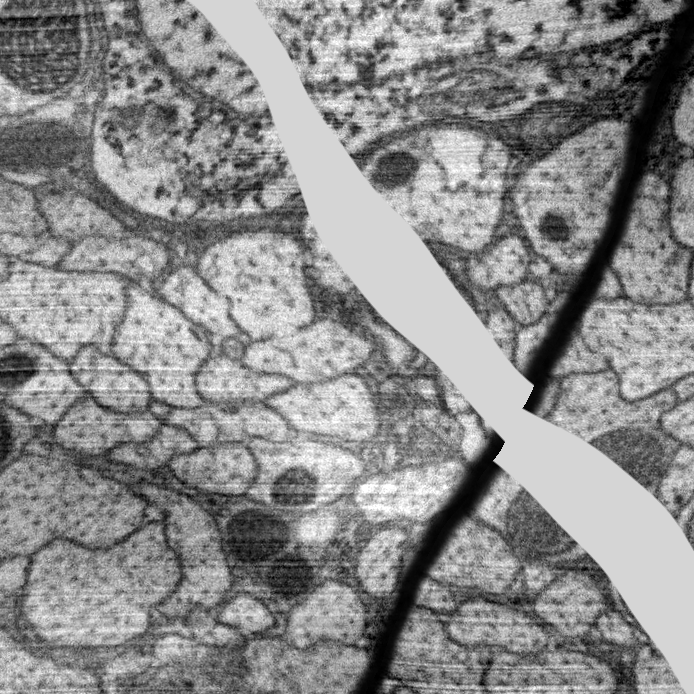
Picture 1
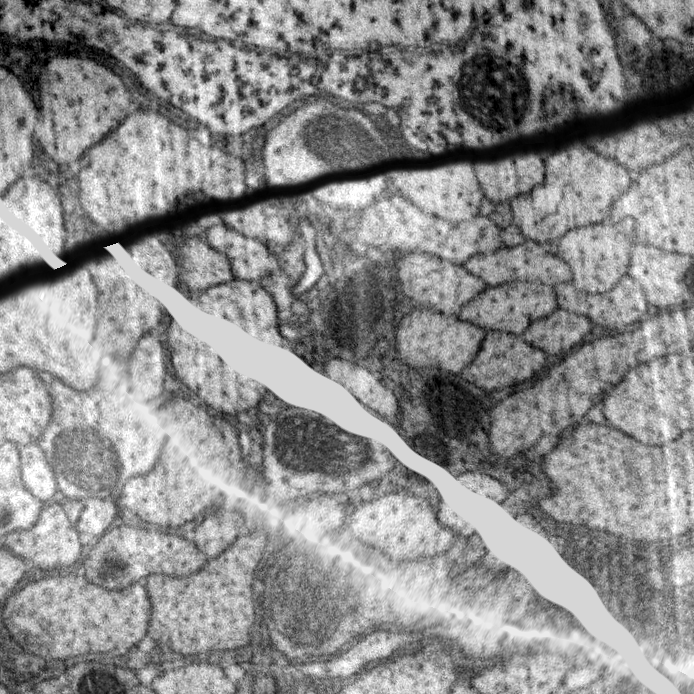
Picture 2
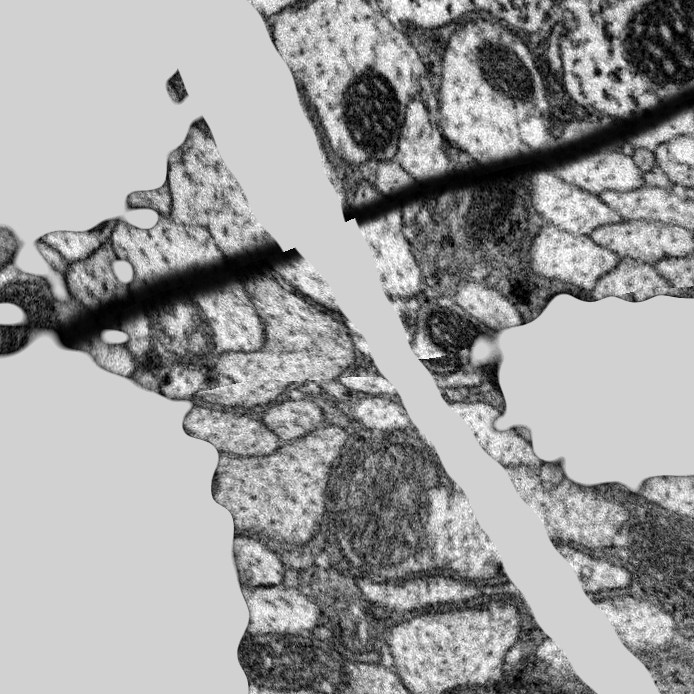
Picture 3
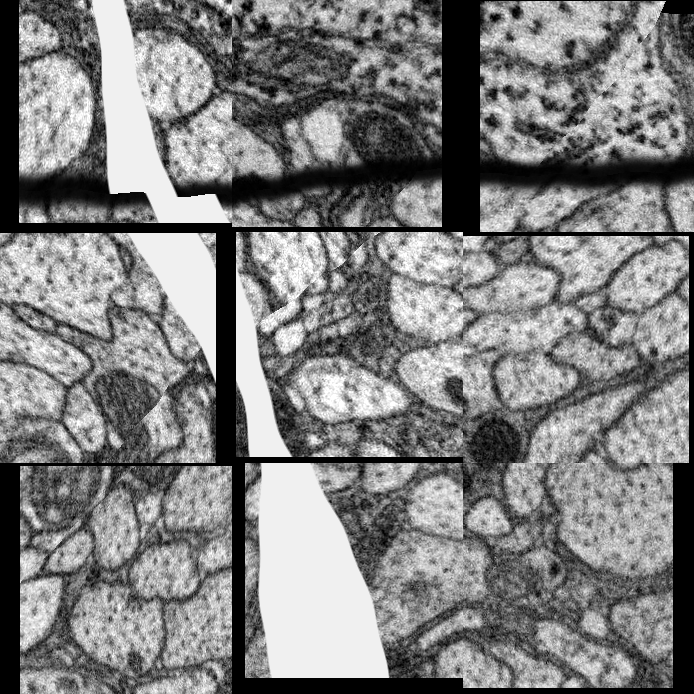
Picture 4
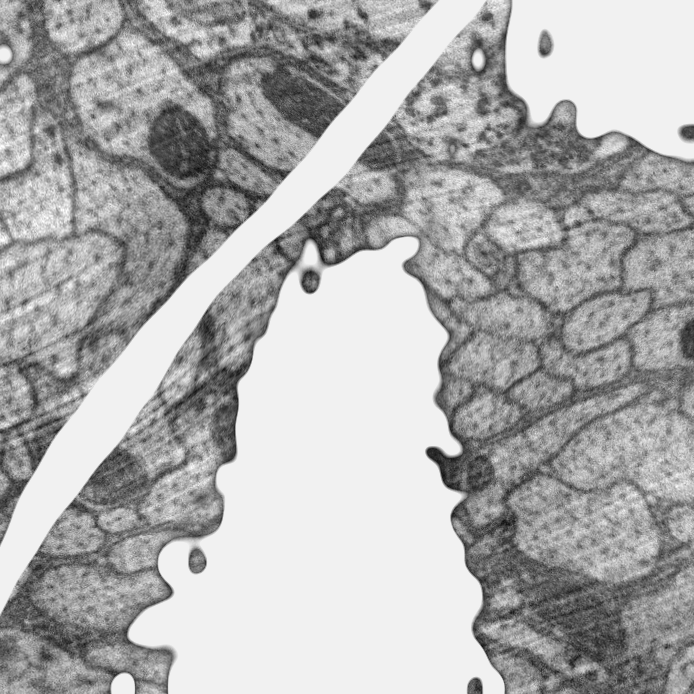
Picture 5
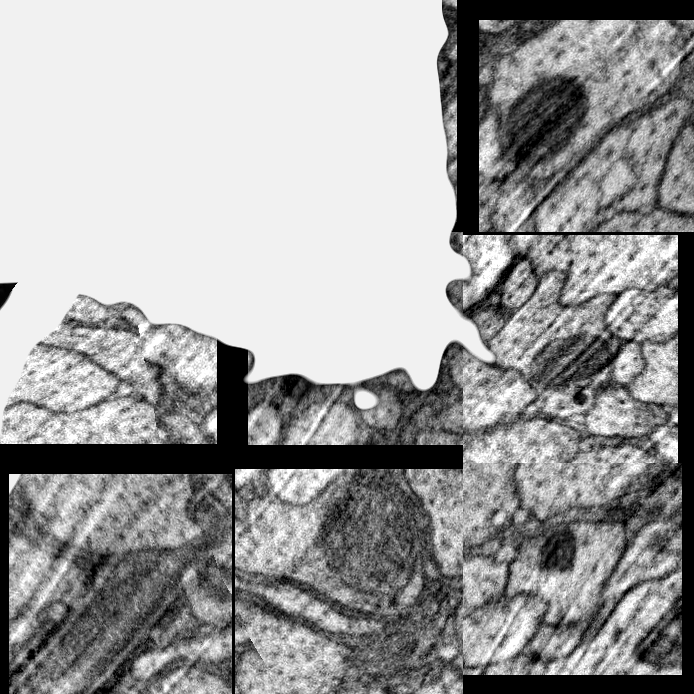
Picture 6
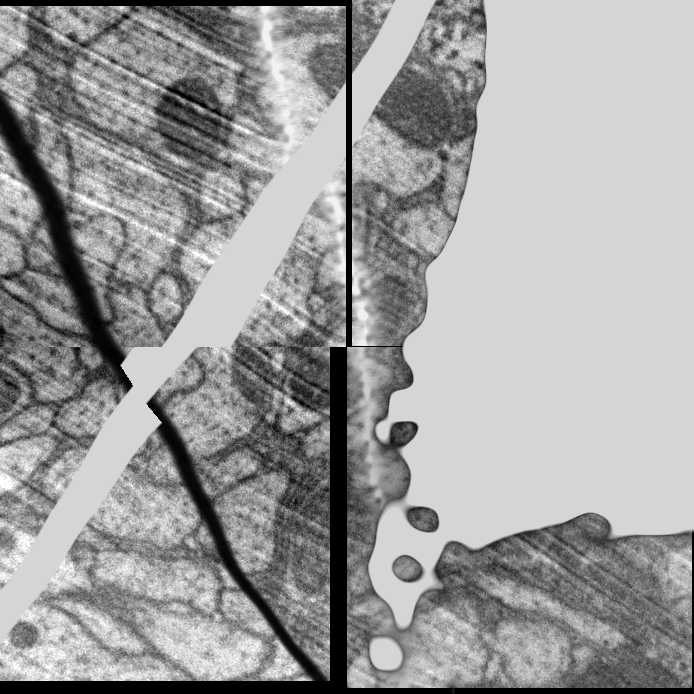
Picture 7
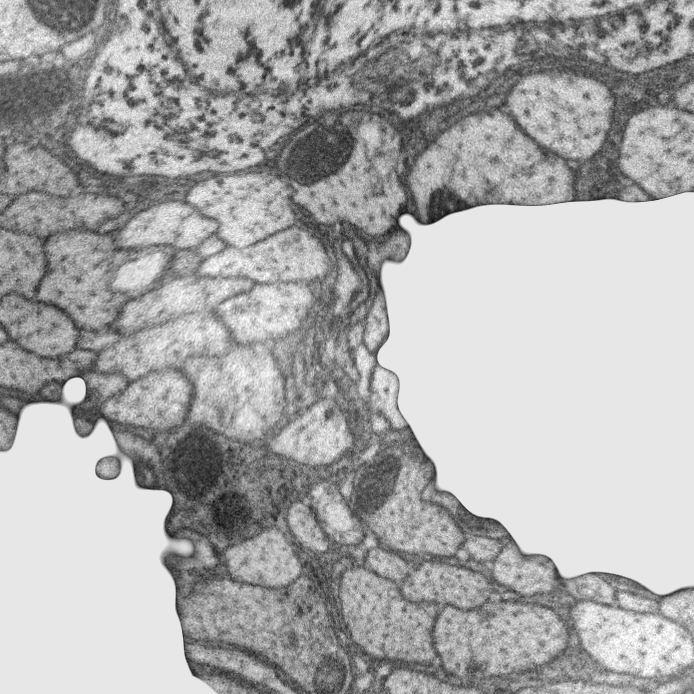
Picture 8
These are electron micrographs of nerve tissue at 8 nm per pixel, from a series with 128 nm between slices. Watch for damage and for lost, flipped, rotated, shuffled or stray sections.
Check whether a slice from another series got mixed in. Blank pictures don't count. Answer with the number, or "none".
none

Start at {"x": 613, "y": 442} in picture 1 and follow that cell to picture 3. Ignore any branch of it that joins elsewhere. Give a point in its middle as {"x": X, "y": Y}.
{"x": 192, "y": 308}

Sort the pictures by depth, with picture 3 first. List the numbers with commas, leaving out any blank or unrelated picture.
3, 2, 6, 7, 5, 8, 4, 1

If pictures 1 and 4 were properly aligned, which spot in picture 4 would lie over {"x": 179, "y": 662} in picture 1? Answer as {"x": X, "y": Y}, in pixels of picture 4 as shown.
{"x": 535, "y": 580}

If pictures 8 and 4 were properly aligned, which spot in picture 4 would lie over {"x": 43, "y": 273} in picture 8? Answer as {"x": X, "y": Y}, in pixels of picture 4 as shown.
{"x": 683, "y": 213}

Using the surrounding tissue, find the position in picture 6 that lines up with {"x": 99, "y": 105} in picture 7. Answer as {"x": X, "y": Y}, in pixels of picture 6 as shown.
{"x": 662, "y": 84}

